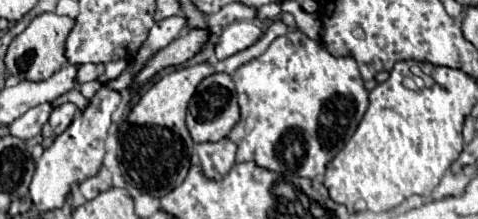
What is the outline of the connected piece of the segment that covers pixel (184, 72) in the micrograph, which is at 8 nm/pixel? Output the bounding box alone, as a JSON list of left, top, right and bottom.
[119,19,289,197]

